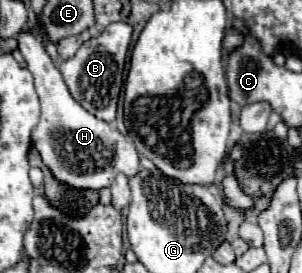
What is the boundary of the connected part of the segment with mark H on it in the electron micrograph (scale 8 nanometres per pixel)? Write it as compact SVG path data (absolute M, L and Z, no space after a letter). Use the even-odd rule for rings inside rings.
M30 32L18 34L18 48L24 54L28 70L34 76L40 98L40 120L32 130L32 144L40 152L42 162L50 168L58 182L66 182L78 190L100 190L112 184L118 172L134 176L140 168L134 142L120 134L112 124L98 120L84 110L68 92L60 70L48 56L40 38Z

